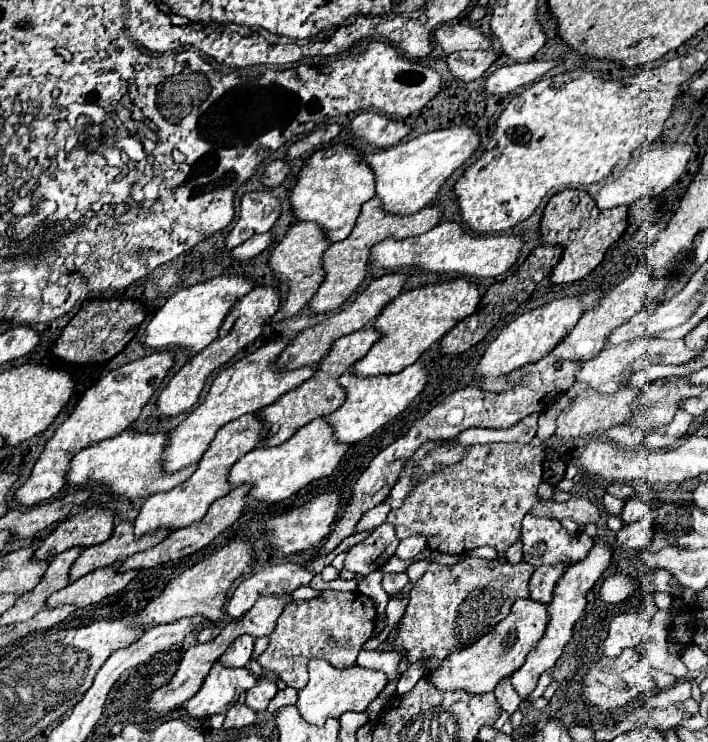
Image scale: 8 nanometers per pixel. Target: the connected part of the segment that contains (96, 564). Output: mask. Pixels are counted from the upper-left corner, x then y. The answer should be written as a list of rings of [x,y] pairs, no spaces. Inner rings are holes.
[[[121,521],[117,523],[113,535],[99,545],[85,547],[79,555],[79,559],[71,567],[71,581],[99,569],[99,567],[109,567],[119,561],[125,561],[127,557],[145,551],[153,547],[155,543],[163,541],[173,529],[157,529],[155,533],[147,533],[139,539],[133,535],[133,523],[131,521]]]

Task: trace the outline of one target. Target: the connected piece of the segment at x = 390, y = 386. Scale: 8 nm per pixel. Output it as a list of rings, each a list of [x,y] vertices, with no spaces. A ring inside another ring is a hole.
[[[413,363],[407,369],[403,369],[397,375],[377,375],[377,377],[357,377],[351,371],[347,371],[341,379],[339,385],[347,391],[345,403],[325,419],[331,423],[335,437],[341,443],[357,443],[369,435],[373,435],[379,427],[395,419],[399,413],[403,413],[411,401],[425,389],[429,379],[429,373],[423,363]]]

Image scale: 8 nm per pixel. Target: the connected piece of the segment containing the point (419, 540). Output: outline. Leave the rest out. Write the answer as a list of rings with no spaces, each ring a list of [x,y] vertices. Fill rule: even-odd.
[[[413,535],[413,537],[407,537],[399,543],[395,555],[399,559],[413,559],[417,553],[421,553],[425,549],[425,539],[421,535]]]

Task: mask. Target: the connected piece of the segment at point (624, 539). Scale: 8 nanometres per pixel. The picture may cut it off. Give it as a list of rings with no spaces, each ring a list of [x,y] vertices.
[[[647,513],[637,523],[623,525],[623,529],[617,533],[617,543],[629,549],[645,549],[649,547],[653,537],[653,513]]]

